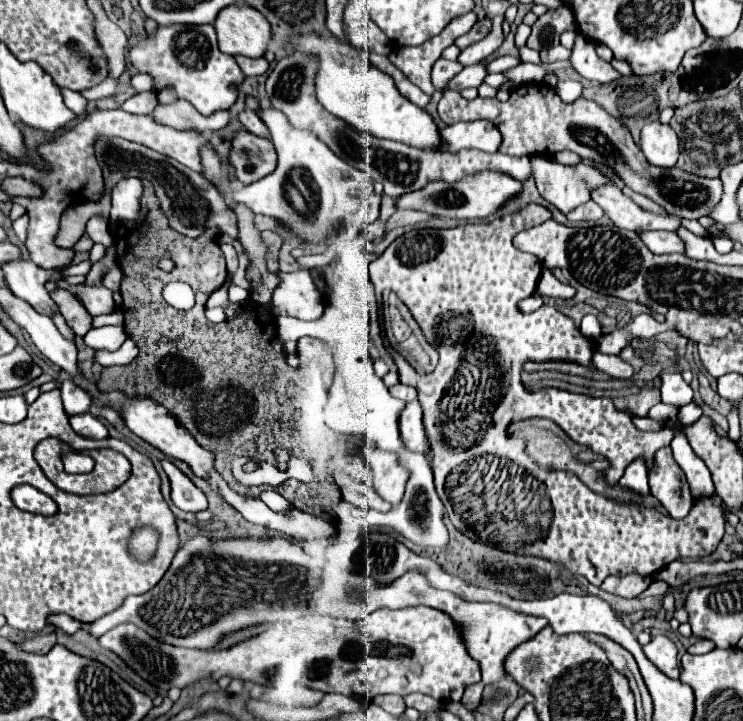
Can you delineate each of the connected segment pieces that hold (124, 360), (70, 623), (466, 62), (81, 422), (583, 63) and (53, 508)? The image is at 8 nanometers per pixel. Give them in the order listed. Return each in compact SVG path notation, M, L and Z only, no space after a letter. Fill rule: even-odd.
M127 338L123 342L123 346L115 352L107 352L107 350L95 350L95 362L99 362L101 366L123 366L129 364L135 356L137 356L137 346L131 338Z
M49 614L47 616L47 624L49 626L53 626L53 628L59 628L59 630L63 630L65 634L75 634L79 628L81 628L81 624L77 622L77 620L73 620L71 616L67 616L67 614Z
M495 16L495 18L493 18L493 28L491 28L491 32L489 32L481 42L475 42L475 44L467 46L467 48L459 54L457 60L459 60L463 66L471 66L471 64L479 64L479 62L487 60L487 58L501 46L501 42L505 40L501 22L503 22L503 16Z
M89 412L69 416L69 424L77 434L81 434L85 438L105 438L105 436L109 436L103 422L99 418L95 418L95 416L91 416Z
M577 36L577 40L575 40L571 62L573 62L573 68L583 78L599 82L599 84L607 84L607 82L621 78L621 74L609 62L605 62L597 56L595 44L591 44L591 40L581 38L581 36Z
M33 486L13 488L11 498L19 506L19 510L25 510L25 512L50 516L54 515L58 510L57 504L51 497L47 496L47 494L41 494Z

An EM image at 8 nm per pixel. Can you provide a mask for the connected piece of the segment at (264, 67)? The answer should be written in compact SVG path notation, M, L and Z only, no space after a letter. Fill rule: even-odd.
M235 56L239 68L243 70L245 76L261 76L269 70L269 62L265 58L259 58L259 60L251 60L251 58L245 58L245 56Z

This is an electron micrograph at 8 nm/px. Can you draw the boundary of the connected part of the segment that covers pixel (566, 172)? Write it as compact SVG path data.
M535 156L533 176L535 176L535 182L537 182L539 194L547 202L557 206L563 214L569 214L577 206L589 202L593 190L597 190L603 184L609 184L609 178L603 172L599 172L597 168L593 168L593 166L587 166L583 162L579 162L577 166L565 166L565 164L559 164L559 162L555 162L551 158L543 158L543 156Z

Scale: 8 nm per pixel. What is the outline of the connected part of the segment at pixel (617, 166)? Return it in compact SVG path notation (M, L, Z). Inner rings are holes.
M547 84L517 86L511 90L511 96L507 102L499 102L497 98L465 100L459 92L447 90L443 92L443 98L439 102L439 118L445 124L455 124L461 120L479 120L479 118L491 120L503 136L501 146L499 146L501 154L553 156L555 152L561 152L561 150L573 150L581 158L589 158L597 164L607 164L619 174L619 178L625 180L625 184L631 190L651 198L667 214L673 214L679 218L699 220L707 216L713 210L713 206L721 200L721 194L723 194L723 182L719 178L709 180L709 178L699 178L695 174L689 174L681 168L651 166L647 158L643 156L641 148L633 142L627 126L621 124L621 120L607 114L599 104L583 96L567 104Z

